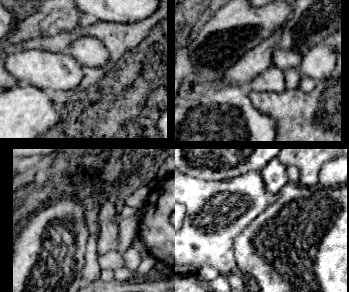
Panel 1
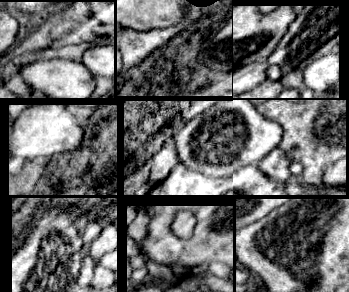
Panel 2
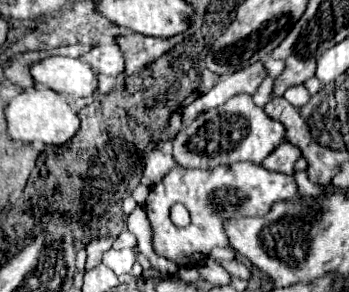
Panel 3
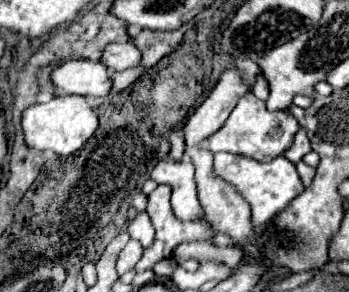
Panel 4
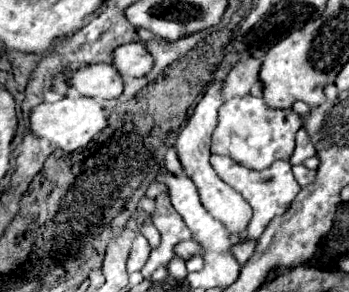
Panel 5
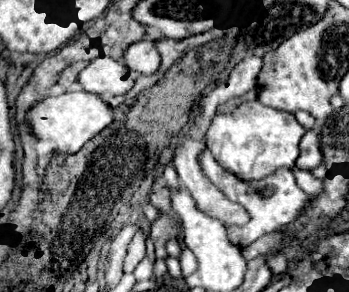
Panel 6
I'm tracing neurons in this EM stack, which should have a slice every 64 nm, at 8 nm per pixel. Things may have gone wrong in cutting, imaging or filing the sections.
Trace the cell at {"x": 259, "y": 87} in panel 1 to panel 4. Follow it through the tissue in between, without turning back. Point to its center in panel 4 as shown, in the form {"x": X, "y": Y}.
{"x": 261, "y": 90}

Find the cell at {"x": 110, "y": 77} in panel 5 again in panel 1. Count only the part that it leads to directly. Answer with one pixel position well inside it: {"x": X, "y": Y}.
{"x": 46, "y": 70}

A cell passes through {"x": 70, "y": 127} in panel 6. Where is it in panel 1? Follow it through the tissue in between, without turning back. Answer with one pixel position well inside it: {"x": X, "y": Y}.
{"x": 20, "y": 115}

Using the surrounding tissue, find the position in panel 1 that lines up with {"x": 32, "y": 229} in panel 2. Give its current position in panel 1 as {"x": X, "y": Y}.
{"x": 34, "y": 228}

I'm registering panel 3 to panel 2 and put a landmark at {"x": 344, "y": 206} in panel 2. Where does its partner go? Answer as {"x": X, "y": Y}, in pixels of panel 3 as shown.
{"x": 341, "y": 204}

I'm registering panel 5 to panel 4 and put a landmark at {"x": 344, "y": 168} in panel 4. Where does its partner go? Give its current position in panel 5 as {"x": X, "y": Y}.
{"x": 341, "y": 172}

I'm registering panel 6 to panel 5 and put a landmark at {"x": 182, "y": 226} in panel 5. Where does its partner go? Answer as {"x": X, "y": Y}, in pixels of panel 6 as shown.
{"x": 178, "y": 228}

